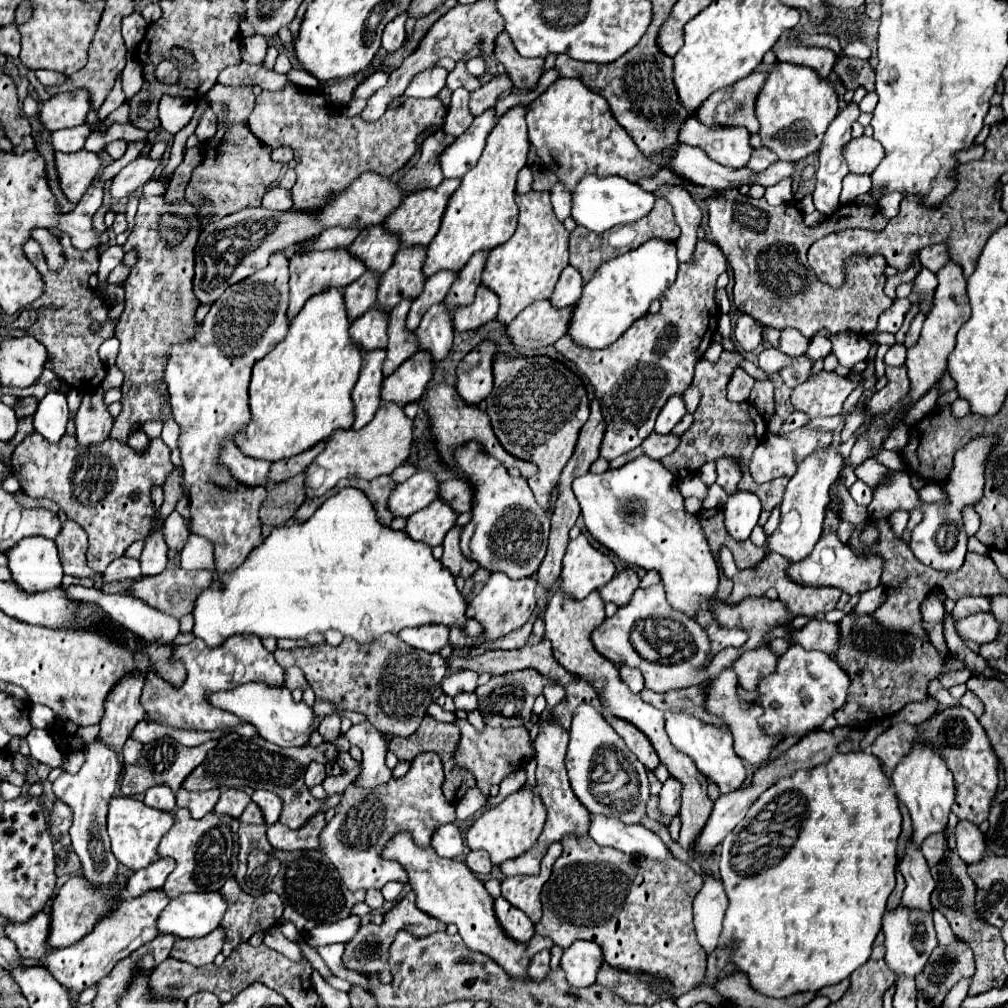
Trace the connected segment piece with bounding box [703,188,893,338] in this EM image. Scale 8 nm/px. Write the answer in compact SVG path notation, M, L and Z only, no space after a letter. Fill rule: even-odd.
M737 188L719 190L719 196L709 196L703 202L709 210L711 236L725 252L735 274L733 300L739 310L758 319L763 326L775 326L779 330L797 328L807 338L815 336L819 330L831 334L851 332L861 328L863 320L877 320L879 314L893 304L883 292L887 282L887 262L883 256L854 256L847 262L845 288L839 290L817 280L807 264L809 246L833 230L883 230L889 220L881 212L849 204L841 206L821 226L811 228L803 222L803 212L797 206L769 206L765 198L755 200L741 194Z

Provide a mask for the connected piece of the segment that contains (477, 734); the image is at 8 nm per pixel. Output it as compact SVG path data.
M457 718L453 724L461 730L461 740L453 754L455 764L475 776L477 788L485 796L489 796L489 788L493 784L501 784L501 780L505 780L509 774L521 770L531 758L535 758L535 746L533 746L533 740L525 726L505 728L505 730L485 726L485 730L475 730L475 726L463 718Z

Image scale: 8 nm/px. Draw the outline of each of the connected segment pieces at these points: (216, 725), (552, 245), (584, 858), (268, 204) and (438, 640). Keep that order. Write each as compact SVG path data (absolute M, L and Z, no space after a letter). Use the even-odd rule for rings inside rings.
M237 634L231 636L221 648L207 648L203 640L193 640L185 646L173 644L173 660L183 662L187 670L187 678L179 688L173 688L171 682L163 680L157 672L149 670L147 682L141 694L141 706L147 712L147 718L157 724L167 724L171 728L183 728L183 730L223 730L231 732L235 726L241 724L241 720L225 710L215 708L207 696L221 692L221 690L233 690L247 682L263 682L267 686L281 686L285 682L285 668L281 668L273 656L273 652L265 650L259 636L253 634Z
M531 190L529 196L517 196L517 204L519 226L509 242L501 244L501 248L495 248L489 254L481 282L499 296L501 308L497 320L505 324L509 324L531 302L549 298L559 274L565 266L569 266L569 232L553 212L551 194Z
M591 836L561 840L563 854L553 866L553 874L541 892L543 916L535 924L535 932L551 938L557 946L567 948L573 940L593 940L601 946L605 962L629 972L649 972L673 982L673 996L681 996L697 988L707 972L707 952L699 944L693 926L693 898L703 880L685 862L673 858L673 864L657 864L645 856L625 856L607 846L597 846Z
M275 186L275 188L269 188L269 192L263 196L263 202L261 206L265 208L271 208L271 210L289 210L293 206L293 198L291 198L291 190L285 190L281 186Z
M441 624L433 628L405 628L405 632L399 632L399 638L413 648L425 652L439 652L445 644L449 644L449 628Z

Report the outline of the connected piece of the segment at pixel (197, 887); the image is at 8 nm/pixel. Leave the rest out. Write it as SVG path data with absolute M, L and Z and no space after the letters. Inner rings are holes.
M177 808L173 828L161 838L157 848L159 856L175 858L177 866L169 874L163 890L169 898L177 898L185 892L213 892L219 890L227 878L237 872L237 852L239 852L239 818L209 812L207 816L195 820L187 808Z

